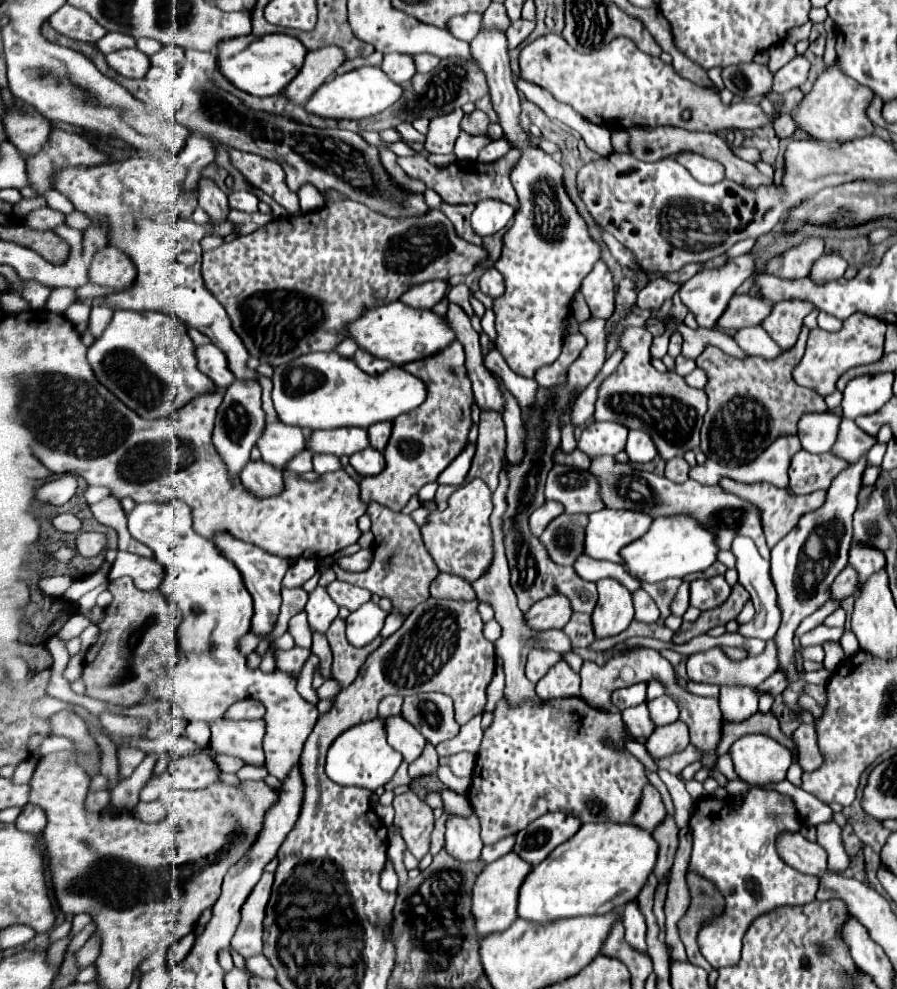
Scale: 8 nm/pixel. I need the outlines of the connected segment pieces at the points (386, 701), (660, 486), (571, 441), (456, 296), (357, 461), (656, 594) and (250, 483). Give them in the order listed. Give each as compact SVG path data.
M389 695L389 697L383 697L381 701L379 701L379 715L395 715L395 713L399 713L401 711L401 705L403 705L403 701L401 701L401 697L395 697L395 695Z
M593 457L591 471L597 473L601 481L603 501L609 509L641 511L653 519L687 515L687 517L693 517L705 529L711 529L711 533L715 535L715 545L719 549L727 551L735 535L747 535L755 541L761 557L769 559L769 547L761 527L761 511L749 501L741 499L739 495L725 491L721 485L701 485L693 479L679 485L655 473L633 469L629 463L617 463L615 457Z
M569 411L561 417L561 423L563 423L563 431L561 431L561 451L563 453L571 453L571 451L577 449L577 441L573 437L573 429L575 427L569 425Z
M455 285L451 291L449 291L449 295L447 295L447 299L453 303L459 303L459 306L467 313L469 317L474 315L473 308L469 302L469 296L471 295L471 291L469 291L469 287L467 285Z
M363 449L355 455L351 455L351 467L361 475L377 475L383 471L383 465L385 465L385 459L383 459L383 453L377 451L377 449Z
M667 579L667 581L659 581L659 583L654 584L644 582L644 590L652 596L657 607L659 607L659 611L661 611L661 617L657 621L657 625L661 625L661 627L665 627L665 619L671 615L669 605L671 605L679 585L681 585L681 579L679 581Z
M249 461L249 465L241 473L241 483L251 495L259 499L279 495L285 489L283 473L273 465L267 465L265 461Z

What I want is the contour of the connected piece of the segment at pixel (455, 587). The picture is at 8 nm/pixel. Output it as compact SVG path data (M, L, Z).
M439 573L439 577L431 583L431 597L453 599L453 601L473 601L475 591L467 581L461 581L461 577Z

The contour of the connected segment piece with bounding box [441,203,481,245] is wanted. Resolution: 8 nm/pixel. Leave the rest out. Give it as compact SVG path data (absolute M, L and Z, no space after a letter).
M441 203L441 211L449 217L449 221L453 223L457 235L473 245L481 245L481 237L477 233L473 233L471 225L469 225L469 217L473 207L465 207L465 205L449 205L449 203Z

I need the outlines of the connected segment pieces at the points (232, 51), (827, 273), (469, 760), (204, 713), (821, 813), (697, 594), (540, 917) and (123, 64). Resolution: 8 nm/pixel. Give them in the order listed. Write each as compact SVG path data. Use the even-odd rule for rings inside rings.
M251 33L245 37L231 37L219 41L213 53L221 75L227 77L227 81L231 81L237 89L255 97L271 97L275 93L281 93L299 73L307 49L299 39L285 33L271 33L263 37Z
M823 255L819 257L819 261L813 263L809 279L813 279L815 283L827 283L827 281L835 281L839 279L847 269L847 261L839 255Z
M466 751L439 759L440 765L449 765L451 771L458 777L471 777L475 761L475 755Z
M179 501L169 505L139 503L133 513L129 513L129 533L151 547L155 559L163 563L165 579L161 593L179 607L183 617L177 629L181 655L175 665L163 667L161 677L149 685L149 695L157 701L171 701L171 713L185 723L209 723L211 747L219 753L241 757L251 765L265 763L269 774L283 781L291 771L291 765L299 761L303 741L309 737L319 711L317 705L305 701L297 693L297 679L291 673L281 669L263 673L261 669L251 669L247 665L247 657L239 651L239 639L251 629L253 599L235 565L223 559L209 539L191 529L191 509ZM247 697L257 699L265 706L264 738L263 721L231 721L225 717L235 701Z
M787 779L777 784L766 785L764 789L777 790L779 793L790 796L803 823L819 825L819 823L826 823L833 819L833 811L829 805L819 801L813 795L802 790L801 787L793 785Z
M715 575L711 579L697 579L691 583L691 605L705 611L721 605L731 593L729 583L723 575Z
M585 823L581 829L571 837L571 841L565 841L563 845L555 847L551 851L551 857L547 857L543 863L531 869L531 873L525 877L521 889L519 889L519 905L517 915L521 919L533 921L533 923L551 923L567 917L583 917L583 915L605 915L611 913L631 899L635 899L645 885L649 873L655 867L657 857L657 841L651 833L643 833L643 829L625 823Z
M119 49L109 53L107 63L125 77L143 77L149 71L149 57L139 49Z

